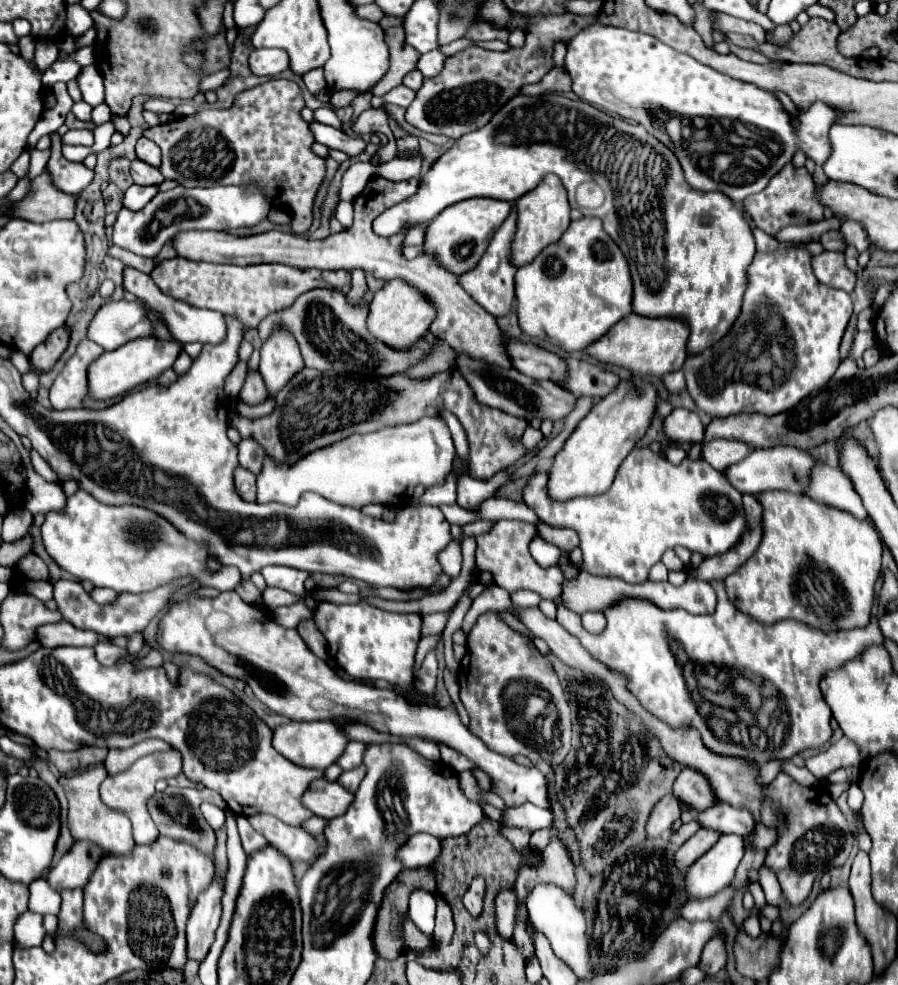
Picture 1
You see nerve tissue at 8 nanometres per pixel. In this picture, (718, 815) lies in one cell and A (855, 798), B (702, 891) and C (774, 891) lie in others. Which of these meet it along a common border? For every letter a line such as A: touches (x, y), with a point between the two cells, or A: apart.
A: apart
B: touches (733, 833)
C: apart

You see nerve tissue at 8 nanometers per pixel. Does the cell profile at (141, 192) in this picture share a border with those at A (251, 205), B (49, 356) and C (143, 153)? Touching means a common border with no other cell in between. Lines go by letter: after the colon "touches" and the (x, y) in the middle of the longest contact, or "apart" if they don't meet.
A: touches (142, 208)
B: apart
C: apart

